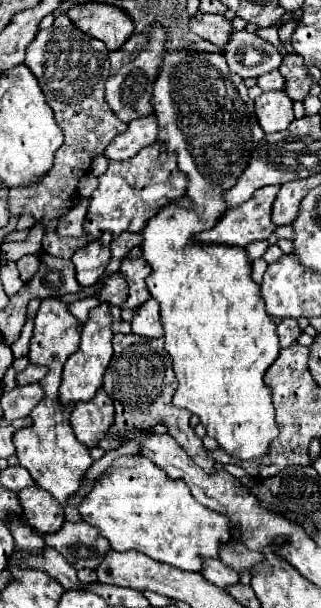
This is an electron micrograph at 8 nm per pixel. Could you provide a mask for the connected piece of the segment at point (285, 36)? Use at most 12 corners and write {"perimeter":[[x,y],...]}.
{"perimeter":[[291,19],[278,31],[279,38],[288,53],[295,53],[291,36],[298,20]]}

